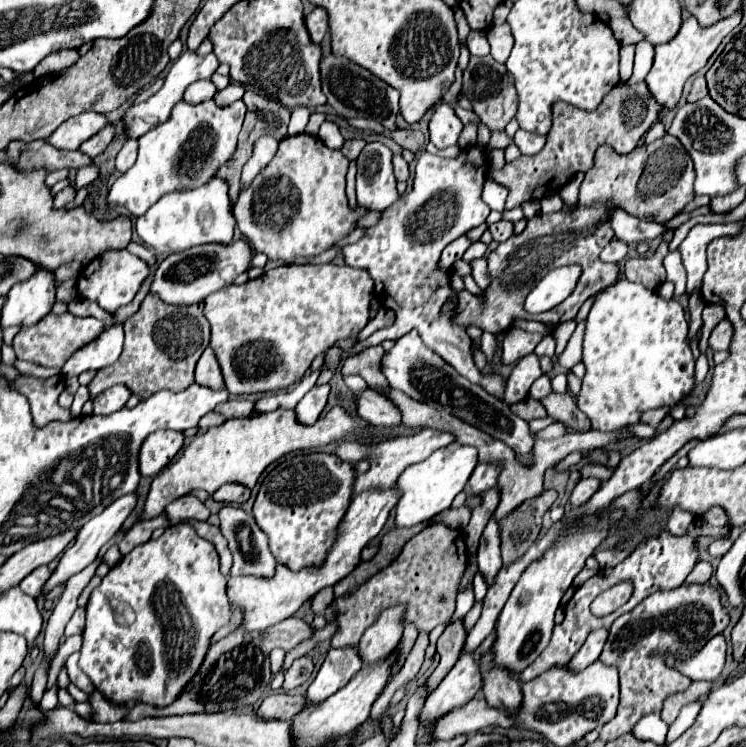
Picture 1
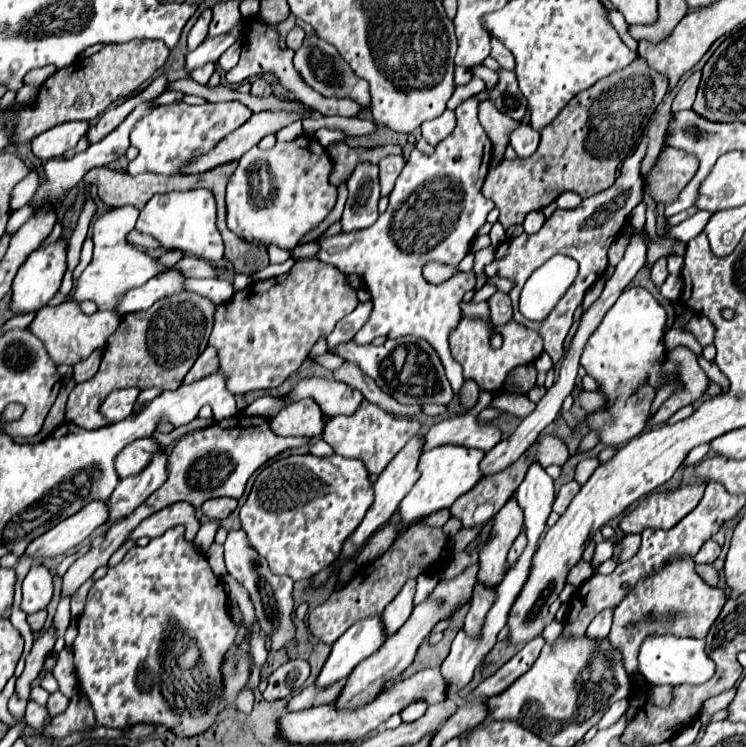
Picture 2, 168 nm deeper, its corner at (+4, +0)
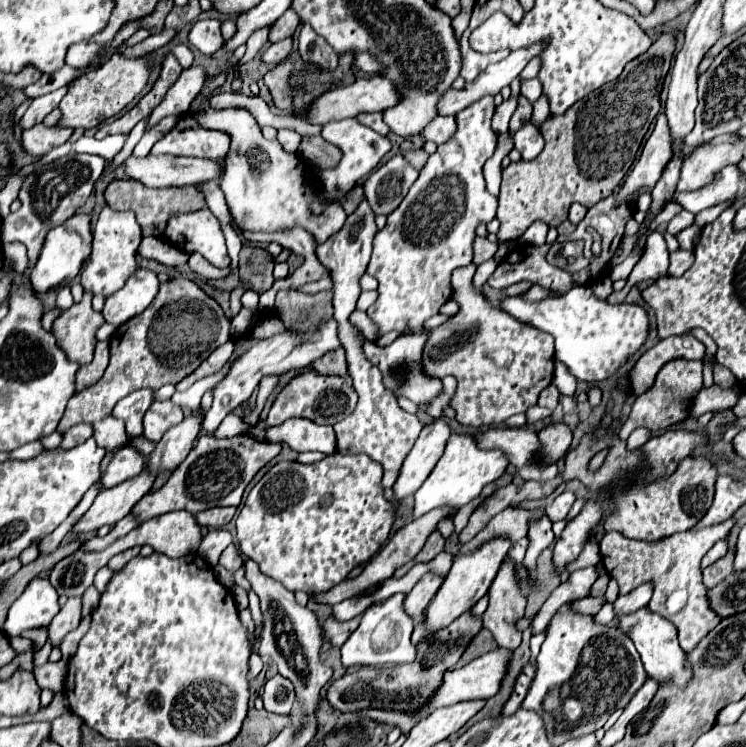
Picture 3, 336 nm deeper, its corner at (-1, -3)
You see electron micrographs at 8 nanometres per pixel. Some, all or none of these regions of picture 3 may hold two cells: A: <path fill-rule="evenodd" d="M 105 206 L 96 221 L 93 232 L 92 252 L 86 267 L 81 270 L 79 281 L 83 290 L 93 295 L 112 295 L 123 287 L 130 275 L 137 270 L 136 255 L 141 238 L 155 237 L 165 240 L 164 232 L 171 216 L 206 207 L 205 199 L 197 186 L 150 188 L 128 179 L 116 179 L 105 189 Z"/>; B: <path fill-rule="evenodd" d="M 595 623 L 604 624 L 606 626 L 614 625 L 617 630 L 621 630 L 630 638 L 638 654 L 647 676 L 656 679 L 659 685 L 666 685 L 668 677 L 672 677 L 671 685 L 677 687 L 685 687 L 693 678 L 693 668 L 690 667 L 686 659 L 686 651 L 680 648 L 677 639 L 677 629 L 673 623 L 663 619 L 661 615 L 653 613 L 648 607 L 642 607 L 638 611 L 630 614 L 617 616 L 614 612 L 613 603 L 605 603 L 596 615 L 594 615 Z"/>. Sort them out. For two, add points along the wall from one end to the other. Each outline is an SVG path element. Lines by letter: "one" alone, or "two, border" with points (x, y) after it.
A: two, border (108, 206), (119, 210), (130, 210), (135, 216), (142, 237)
B: one

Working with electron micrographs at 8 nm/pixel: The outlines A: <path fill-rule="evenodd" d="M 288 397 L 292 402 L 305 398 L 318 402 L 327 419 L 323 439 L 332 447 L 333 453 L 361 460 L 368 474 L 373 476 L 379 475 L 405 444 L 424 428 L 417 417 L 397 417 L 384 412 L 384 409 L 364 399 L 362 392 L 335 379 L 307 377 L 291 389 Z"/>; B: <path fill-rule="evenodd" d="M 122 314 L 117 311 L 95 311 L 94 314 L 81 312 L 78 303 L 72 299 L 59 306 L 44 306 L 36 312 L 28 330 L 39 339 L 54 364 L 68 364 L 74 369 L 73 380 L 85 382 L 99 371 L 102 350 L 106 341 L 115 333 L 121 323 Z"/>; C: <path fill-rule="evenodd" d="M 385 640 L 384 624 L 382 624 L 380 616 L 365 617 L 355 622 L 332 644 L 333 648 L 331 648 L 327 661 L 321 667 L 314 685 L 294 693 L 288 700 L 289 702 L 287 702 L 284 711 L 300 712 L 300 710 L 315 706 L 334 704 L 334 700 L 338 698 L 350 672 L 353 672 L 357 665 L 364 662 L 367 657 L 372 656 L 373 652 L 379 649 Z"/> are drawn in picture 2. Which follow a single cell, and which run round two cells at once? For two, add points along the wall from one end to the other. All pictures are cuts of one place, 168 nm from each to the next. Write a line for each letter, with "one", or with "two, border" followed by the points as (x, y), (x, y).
A: two, border (364, 399), (352, 413), (338, 414), (326, 418)
B: two, border (101, 350), (99, 348), (95, 349), (86, 358), (77, 361), (71, 366)
C: two, border (345, 679), (340, 679), (326, 687), (314, 685)

